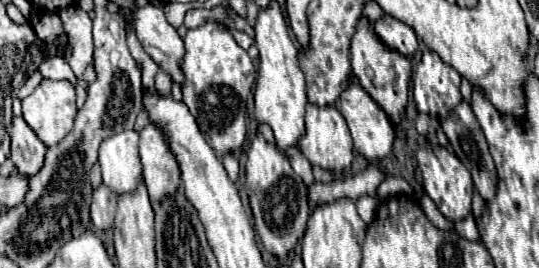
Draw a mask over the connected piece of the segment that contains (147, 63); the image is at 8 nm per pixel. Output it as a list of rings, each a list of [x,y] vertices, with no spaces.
[[[131,25],[127,27],[127,31],[129,31],[129,35],[127,35],[129,51],[131,51],[133,59],[139,63],[141,71],[143,71],[143,87],[145,87],[145,89],[153,89],[153,81],[155,81],[155,75],[157,75],[159,67],[157,67],[157,63],[143,51],[139,39],[133,35],[133,27],[131,27]]]

